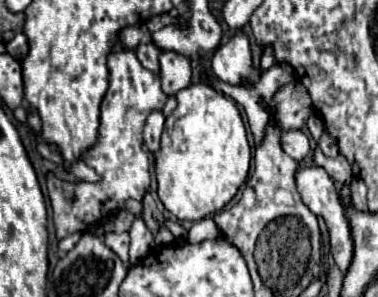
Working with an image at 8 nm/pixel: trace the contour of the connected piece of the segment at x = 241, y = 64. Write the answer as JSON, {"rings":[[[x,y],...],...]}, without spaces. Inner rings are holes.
{"rings":[[[238,33],[226,45],[216,47],[212,57],[212,71],[218,79],[230,85],[242,85],[244,77],[256,81],[250,57],[250,43],[244,33]]]}

